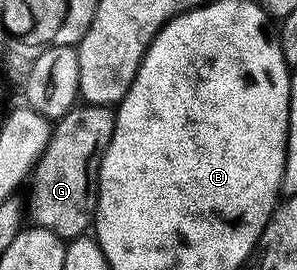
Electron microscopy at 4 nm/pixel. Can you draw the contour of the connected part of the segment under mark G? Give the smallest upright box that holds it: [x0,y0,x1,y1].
[27,103,114,239]

